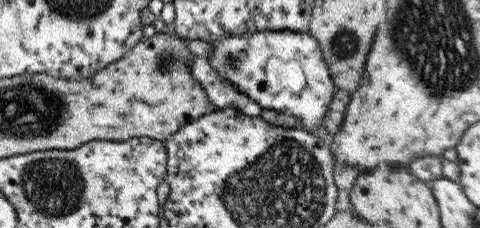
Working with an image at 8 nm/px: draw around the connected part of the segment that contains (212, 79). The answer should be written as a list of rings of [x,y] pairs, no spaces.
[[[192,55],[190,60],[190,73],[194,79],[200,83],[201,87],[206,91],[210,102],[216,108],[232,107],[241,111],[244,115],[259,116],[262,106],[249,99],[244,93],[234,89],[224,78],[221,78],[208,63],[208,59]]]

